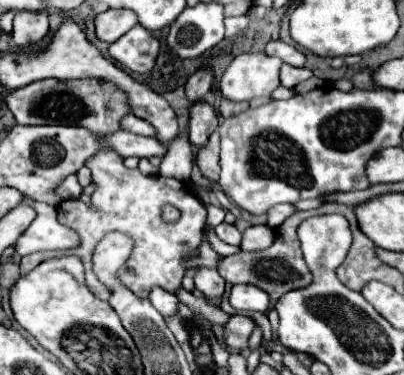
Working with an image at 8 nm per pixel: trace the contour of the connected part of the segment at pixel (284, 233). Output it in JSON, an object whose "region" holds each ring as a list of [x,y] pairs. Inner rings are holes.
{"region":[[[320,209],[314,211],[300,211],[296,215],[292,215],[290,219],[286,219],[278,229],[276,229],[276,241],[270,249],[266,251],[240,251],[236,255],[224,257],[218,265],[218,273],[228,281],[228,283],[250,283],[256,285],[260,289],[264,289],[270,295],[270,305],[274,305],[274,301],[292,291],[292,289],[300,289],[306,287],[310,283],[310,273],[306,267],[300,267],[300,241],[298,241],[298,225],[312,217],[312,215],[320,215]]]}

